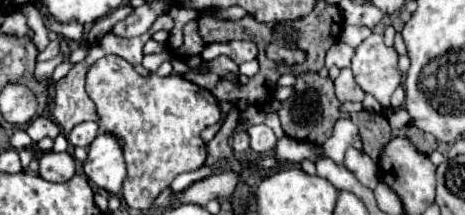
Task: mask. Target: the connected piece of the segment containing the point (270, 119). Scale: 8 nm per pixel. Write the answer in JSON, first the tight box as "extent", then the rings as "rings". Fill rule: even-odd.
{"extent":[264,112,285,139],"rings":[[[268,112],[266,114],[264,124],[272,128],[278,139],[285,137],[279,116],[276,112]]]}

